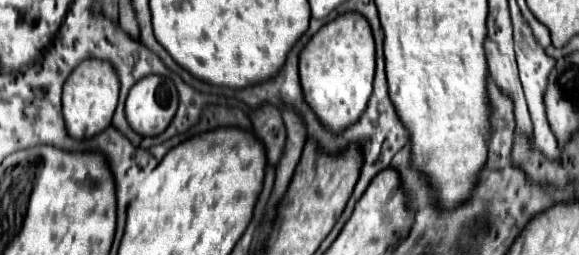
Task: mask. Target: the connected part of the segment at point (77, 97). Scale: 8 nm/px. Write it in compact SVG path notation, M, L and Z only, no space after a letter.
M88 58L78 68L74 68L74 72L68 76L64 84L62 94L62 110L68 134L74 138L84 138L94 136L102 132L106 126L110 126L112 114L118 104L118 92L120 92L118 72L110 62Z

